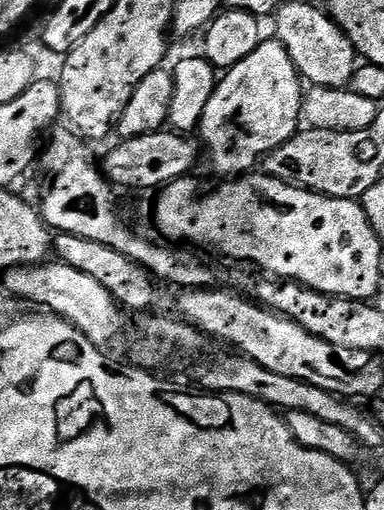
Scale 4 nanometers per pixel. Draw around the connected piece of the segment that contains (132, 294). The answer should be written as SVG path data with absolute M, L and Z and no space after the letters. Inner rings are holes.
M61 232L53 235L52 246L55 259L61 260L66 266L74 266L74 270L82 270L82 274L90 274L90 278L95 278L101 286L106 286L106 290L110 290L121 308L129 313L144 312L155 302L157 281L146 269L138 266L138 262L130 262L126 254L118 254L116 250L110 250L98 242L89 242L86 238Z

